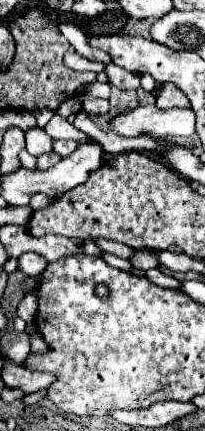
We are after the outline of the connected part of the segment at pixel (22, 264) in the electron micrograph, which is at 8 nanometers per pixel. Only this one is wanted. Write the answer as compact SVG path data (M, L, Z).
M33 252L23 254L19 258L19 270L23 270L29 276L39 276L45 270L45 264L49 264L49 262L41 254L33 254Z

